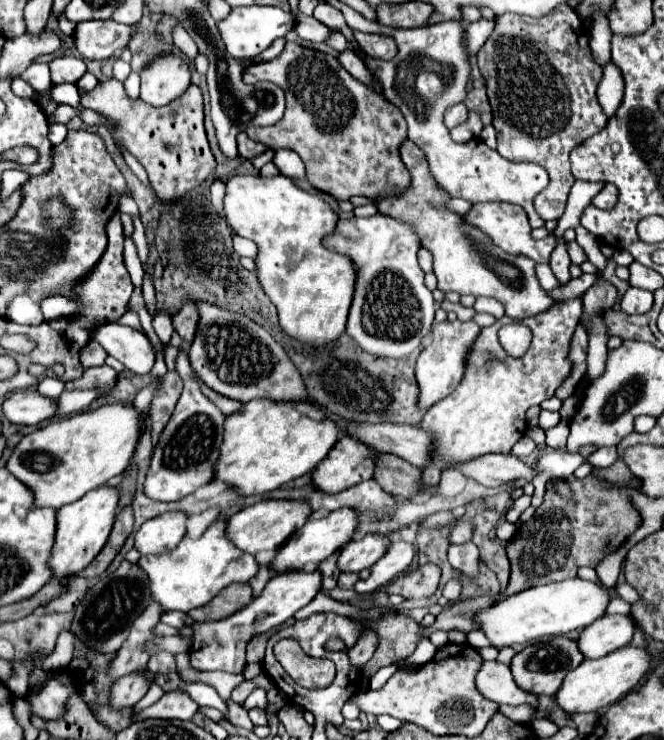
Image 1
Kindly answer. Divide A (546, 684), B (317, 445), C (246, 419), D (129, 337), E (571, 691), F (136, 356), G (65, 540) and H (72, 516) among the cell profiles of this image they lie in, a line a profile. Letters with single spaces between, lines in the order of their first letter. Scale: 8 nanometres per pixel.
A
B C
D F
E
G H

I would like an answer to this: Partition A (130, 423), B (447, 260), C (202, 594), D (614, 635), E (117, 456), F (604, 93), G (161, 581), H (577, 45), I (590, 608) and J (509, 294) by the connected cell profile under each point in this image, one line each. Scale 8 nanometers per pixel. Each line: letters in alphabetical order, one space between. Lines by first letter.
A E
B J
C G
D
F
H
I

